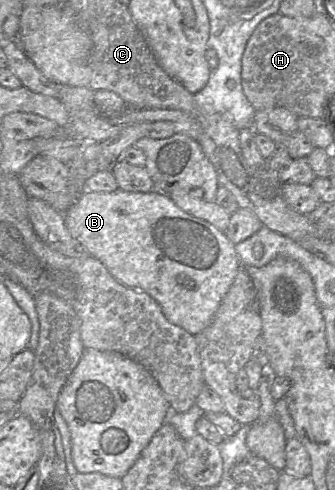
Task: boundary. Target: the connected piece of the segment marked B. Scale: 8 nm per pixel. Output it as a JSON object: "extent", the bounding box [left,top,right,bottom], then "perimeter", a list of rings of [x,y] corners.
{"extent":[63,189,242,336],"perimeter":[[[117,189],[110,193],[83,192],[63,215],[71,236],[99,260],[118,282],[150,295],[170,323],[194,336],[210,324],[242,266],[235,245],[223,231],[186,213],[169,195],[157,191],[143,193]]]}

